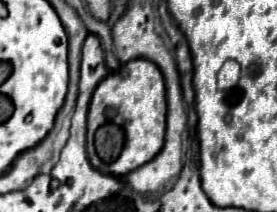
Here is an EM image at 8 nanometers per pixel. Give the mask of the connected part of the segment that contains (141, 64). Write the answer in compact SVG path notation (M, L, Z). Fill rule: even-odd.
M136 58L126 64L126 70L128 70L126 78L122 78L116 72L106 76L98 84L94 92L94 102L90 102L88 112L90 162L100 172L112 176L124 176L140 168L142 164L150 162L162 150L166 132L166 90L160 68L146 58ZM94 132L96 132L96 150L94 150Z

